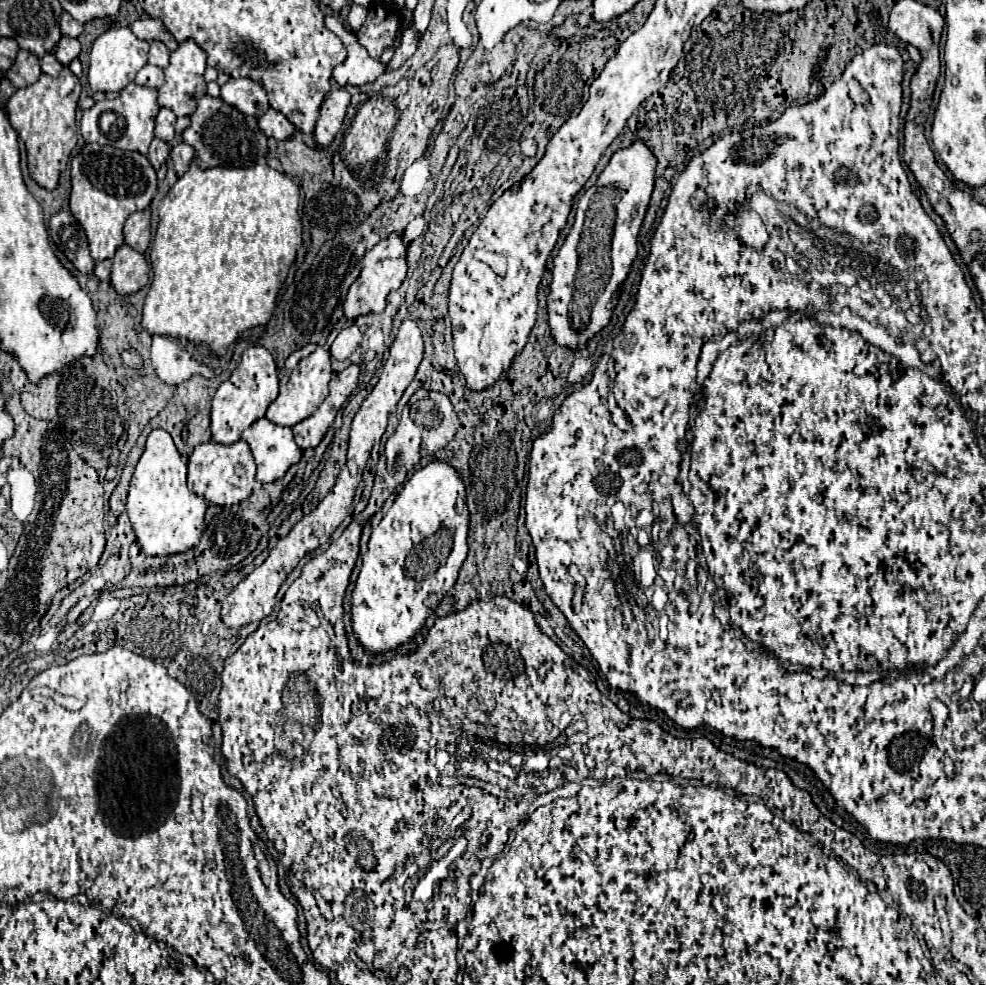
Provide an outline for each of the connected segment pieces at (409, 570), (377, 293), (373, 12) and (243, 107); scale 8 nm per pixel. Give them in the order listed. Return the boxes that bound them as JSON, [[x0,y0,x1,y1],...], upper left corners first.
[[353,460,469,652],[343,234,407,320],[353,4,399,60],[221,78,269,118]]

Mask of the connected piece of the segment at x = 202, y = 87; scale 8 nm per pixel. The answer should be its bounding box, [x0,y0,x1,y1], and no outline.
[159,40,207,116]

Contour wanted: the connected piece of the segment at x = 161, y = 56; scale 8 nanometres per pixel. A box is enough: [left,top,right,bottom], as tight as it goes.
[149,40,169,68]

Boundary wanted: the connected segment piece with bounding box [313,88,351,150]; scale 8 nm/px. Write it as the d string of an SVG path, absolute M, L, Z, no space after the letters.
M339 88L329 93L321 106L321 118L315 126L315 142L321 150L325 150L335 134L341 130L341 124L343 124L345 115L347 114L347 108L351 101L351 95L345 88Z

